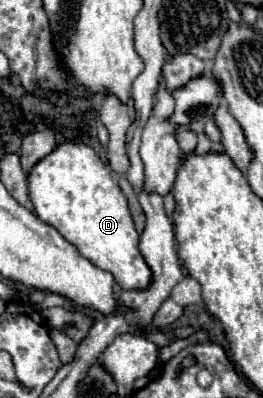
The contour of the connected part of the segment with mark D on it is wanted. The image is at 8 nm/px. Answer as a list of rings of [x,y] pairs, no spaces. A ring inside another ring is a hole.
[[[62,143],[28,173],[28,195],[36,215],[56,227],[82,257],[110,271],[122,289],[148,287],[152,273],[138,251],[138,233],[124,193],[108,165],[84,143]]]

